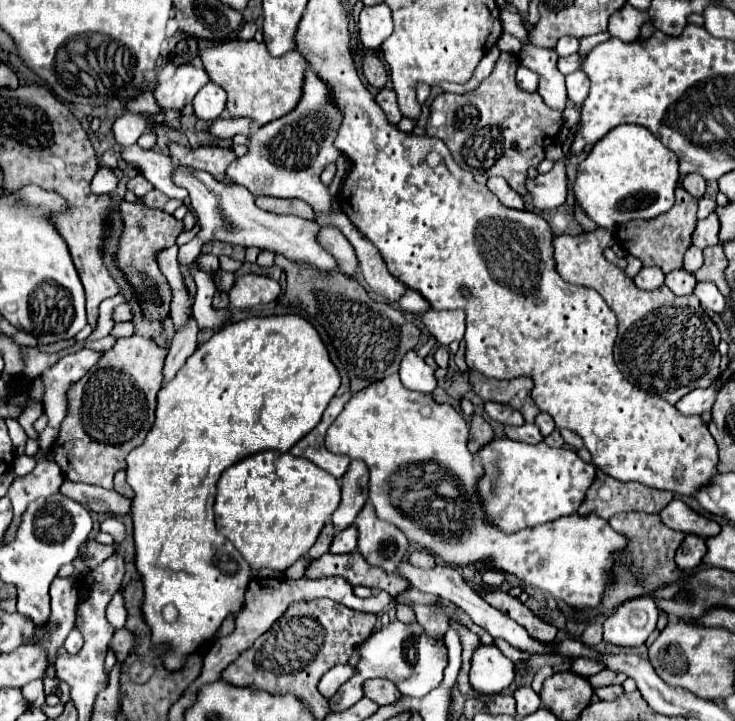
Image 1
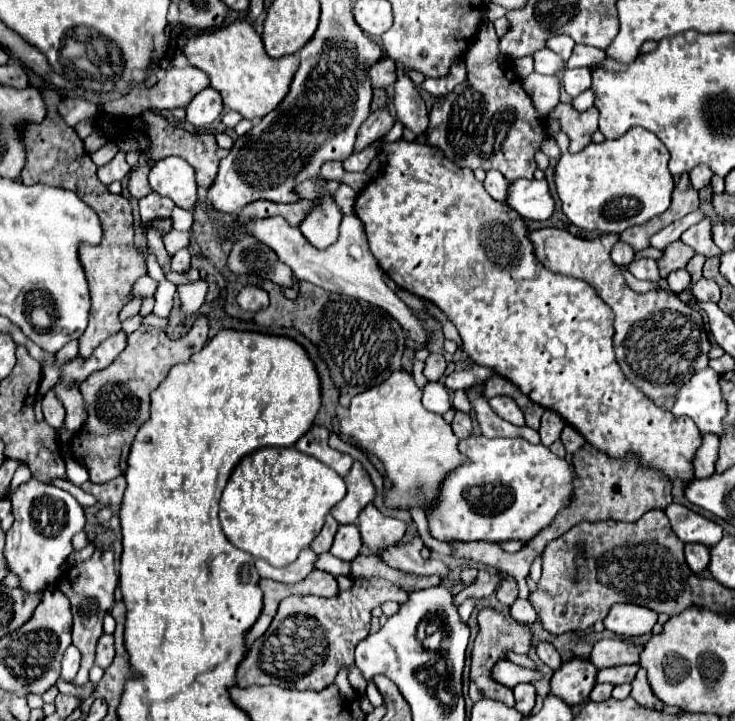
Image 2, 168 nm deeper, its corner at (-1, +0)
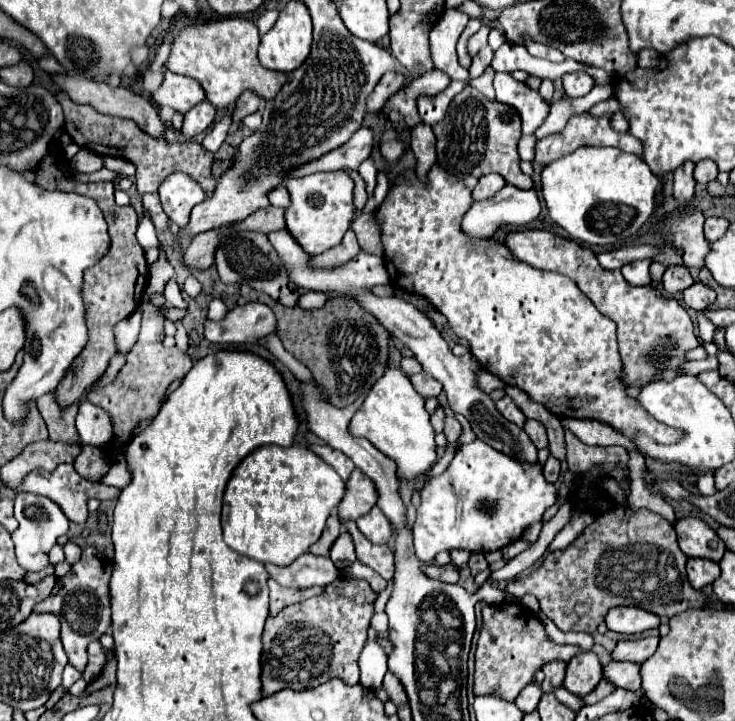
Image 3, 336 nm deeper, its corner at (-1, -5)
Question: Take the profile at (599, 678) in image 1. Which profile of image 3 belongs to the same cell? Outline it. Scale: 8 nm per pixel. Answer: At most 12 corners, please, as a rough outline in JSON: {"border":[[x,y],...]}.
{"border":[[611,661],[603,675],[621,689],[641,689],[641,665]]}

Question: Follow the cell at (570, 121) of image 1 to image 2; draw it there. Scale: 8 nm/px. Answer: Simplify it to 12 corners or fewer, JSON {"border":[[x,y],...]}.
{"border":[[589,88],[573,99],[573,107],[584,112],[594,105],[594,94]]}

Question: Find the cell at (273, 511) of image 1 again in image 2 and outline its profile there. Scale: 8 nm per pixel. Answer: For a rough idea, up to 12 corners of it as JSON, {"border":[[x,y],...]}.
{"border":[[297,448],[235,466],[219,502],[233,546],[283,568],[343,478]]}

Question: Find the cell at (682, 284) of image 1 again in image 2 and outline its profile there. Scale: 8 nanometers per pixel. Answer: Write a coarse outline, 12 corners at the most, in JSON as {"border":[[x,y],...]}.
{"border":[[675,270],[667,276],[673,292],[683,292],[689,286],[689,272]]}

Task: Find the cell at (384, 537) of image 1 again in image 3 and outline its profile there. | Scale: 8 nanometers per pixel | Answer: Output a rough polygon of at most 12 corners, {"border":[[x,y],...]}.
{"border":[[379,507],[359,517],[357,527],[371,543],[389,543],[389,519]]}

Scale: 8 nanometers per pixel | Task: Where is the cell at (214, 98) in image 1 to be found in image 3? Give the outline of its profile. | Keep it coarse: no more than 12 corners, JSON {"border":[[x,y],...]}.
{"border":[[207,101],[185,113],[181,133],[191,139],[211,127],[215,107]]}

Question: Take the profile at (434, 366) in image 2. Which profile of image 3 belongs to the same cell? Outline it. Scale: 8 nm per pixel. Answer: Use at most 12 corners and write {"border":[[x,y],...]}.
{"border":[[425,371],[409,379],[423,397],[437,397],[441,383]]}

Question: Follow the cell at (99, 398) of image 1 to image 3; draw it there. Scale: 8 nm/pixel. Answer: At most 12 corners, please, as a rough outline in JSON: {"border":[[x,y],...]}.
{"border":[[141,303],[139,339],[87,401],[109,411],[115,445],[155,417],[193,365],[161,345],[163,309]]}

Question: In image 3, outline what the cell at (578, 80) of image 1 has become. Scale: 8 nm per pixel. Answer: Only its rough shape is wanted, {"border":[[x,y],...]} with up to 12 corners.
{"border":[[587,71],[563,75],[567,97],[583,97],[595,81]]}

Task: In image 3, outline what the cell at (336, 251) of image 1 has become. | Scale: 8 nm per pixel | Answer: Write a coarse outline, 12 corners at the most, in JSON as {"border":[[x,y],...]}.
{"border":[[347,171],[287,179],[287,231],[309,253],[353,221]]}

